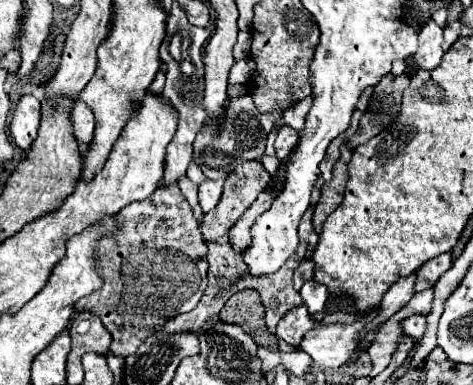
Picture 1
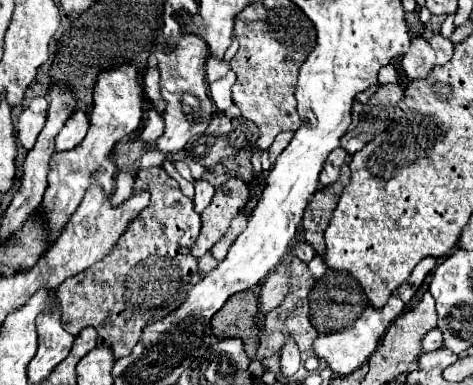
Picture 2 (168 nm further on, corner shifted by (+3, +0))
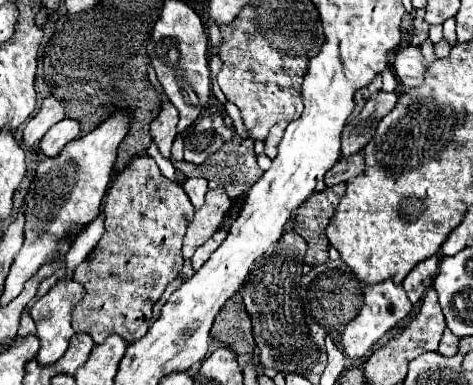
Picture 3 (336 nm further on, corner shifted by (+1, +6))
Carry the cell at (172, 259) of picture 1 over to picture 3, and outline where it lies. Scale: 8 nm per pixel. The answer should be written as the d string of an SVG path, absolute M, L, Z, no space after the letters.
M142 155L132 159L110 185L104 201L104 215L106 231L100 243L74 271L74 281L84 287L84 297L72 309L72 327L76 333L92 335L94 343L102 343L108 335L120 335L124 341L134 343L148 331L154 303L182 271L182 239L190 219L194 219L194 205L180 183L166 179L156 161L150 155Z

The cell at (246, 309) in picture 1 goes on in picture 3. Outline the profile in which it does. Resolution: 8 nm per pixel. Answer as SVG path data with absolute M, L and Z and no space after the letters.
M240 293L230 297L230 301L226 301L226 305L220 309L210 335L224 345L230 345L238 355L254 351L256 343L252 337L252 321L244 309Z

